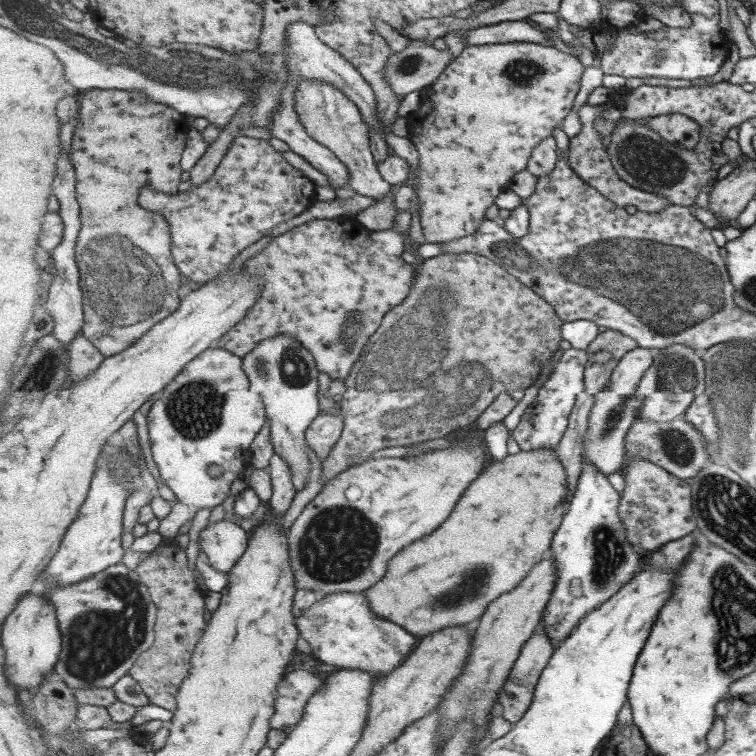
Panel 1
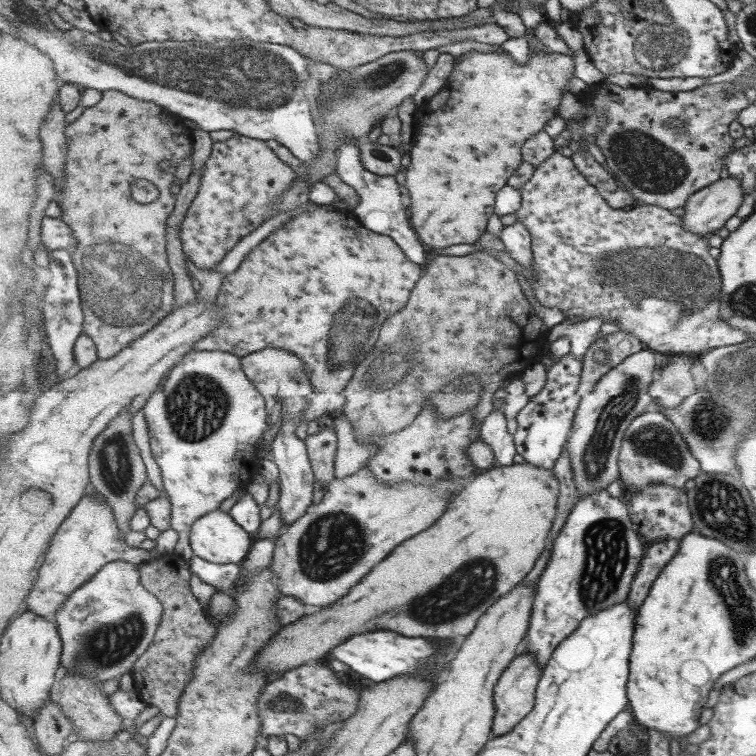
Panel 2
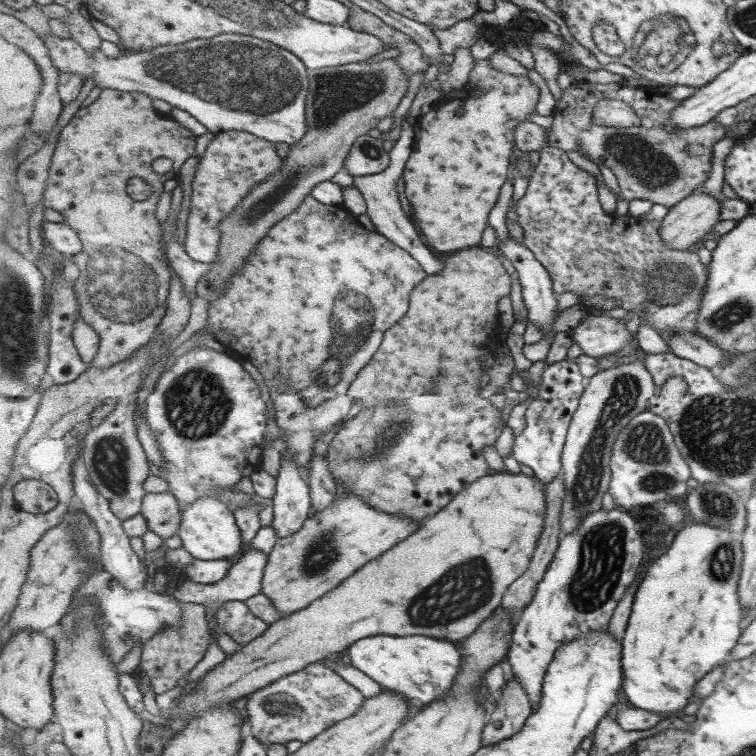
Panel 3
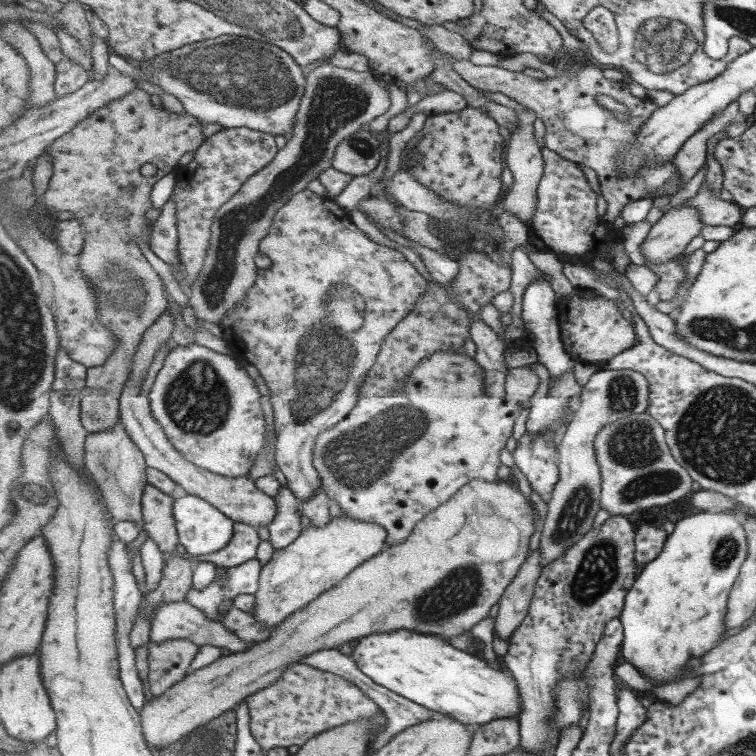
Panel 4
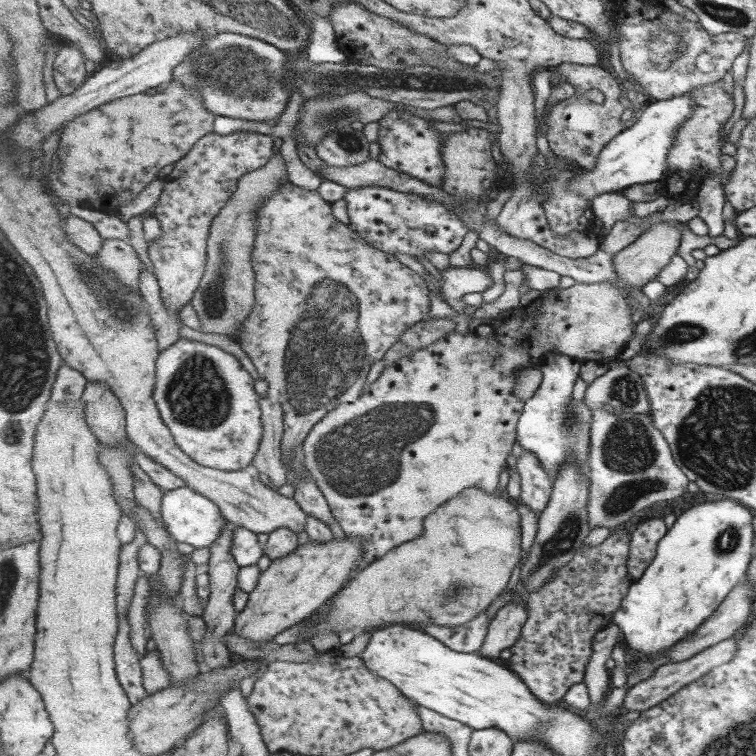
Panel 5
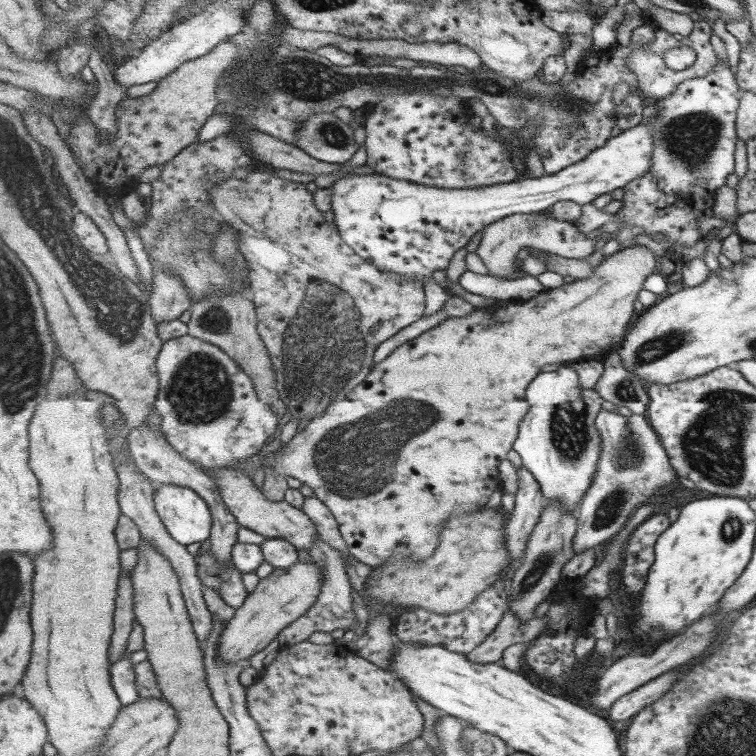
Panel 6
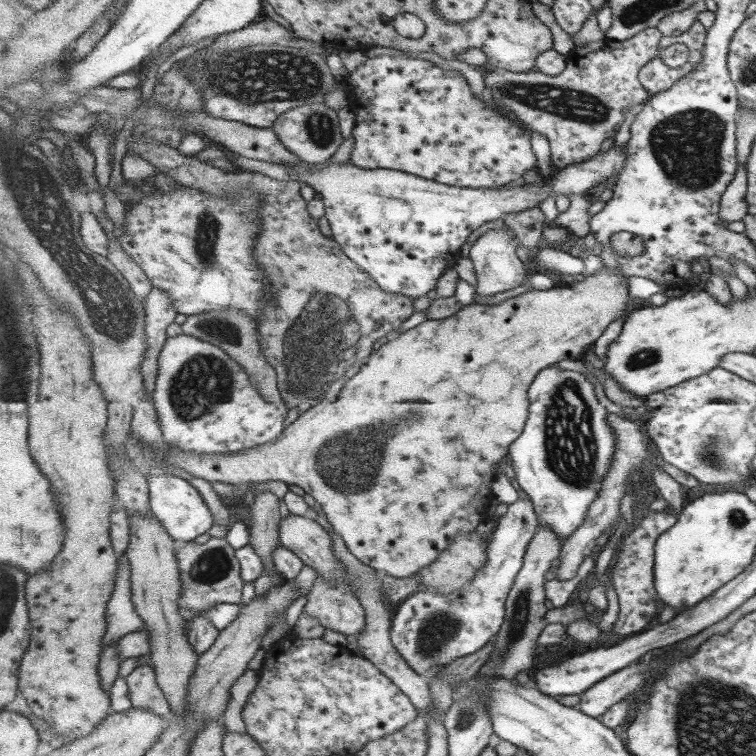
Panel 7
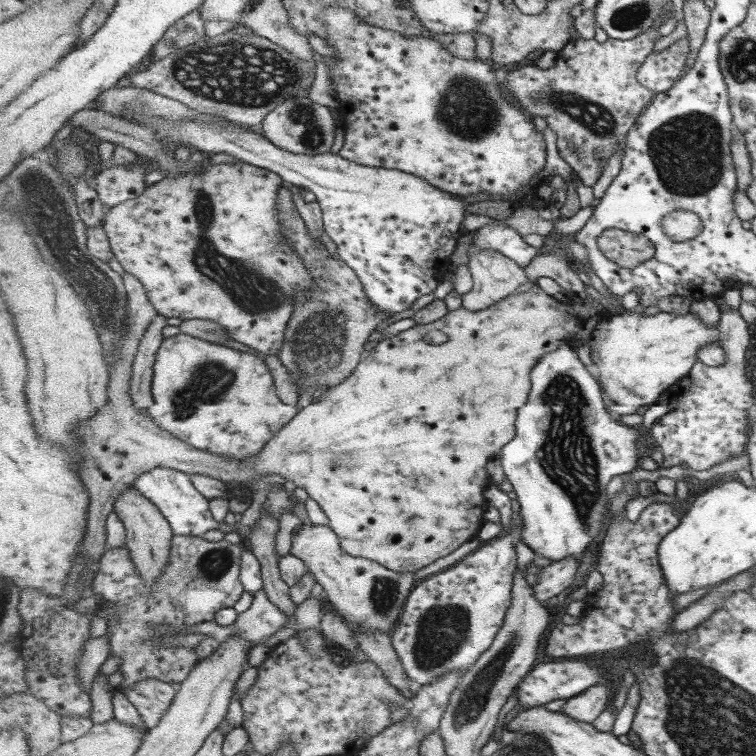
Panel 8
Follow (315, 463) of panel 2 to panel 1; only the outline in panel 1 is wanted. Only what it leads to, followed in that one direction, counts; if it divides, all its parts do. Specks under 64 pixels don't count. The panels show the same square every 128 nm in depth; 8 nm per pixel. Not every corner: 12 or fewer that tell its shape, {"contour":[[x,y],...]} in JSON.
{"contour":[[326,413],[306,433],[308,446],[324,462],[339,442],[345,421]]}

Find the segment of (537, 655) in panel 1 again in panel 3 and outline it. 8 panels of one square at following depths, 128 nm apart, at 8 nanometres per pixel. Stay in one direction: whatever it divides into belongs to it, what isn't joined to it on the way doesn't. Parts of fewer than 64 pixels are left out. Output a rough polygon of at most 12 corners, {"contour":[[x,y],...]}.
{"contour":[[513,677],[488,718],[483,746],[515,737],[534,706]]}

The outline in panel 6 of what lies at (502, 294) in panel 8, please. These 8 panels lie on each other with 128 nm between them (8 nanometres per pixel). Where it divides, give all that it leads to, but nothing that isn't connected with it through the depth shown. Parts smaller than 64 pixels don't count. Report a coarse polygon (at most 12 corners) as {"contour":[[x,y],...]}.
{"contour":[[546,213],[486,226],[476,251],[491,275],[521,273],[519,258],[539,249],[585,259],[596,236]]}

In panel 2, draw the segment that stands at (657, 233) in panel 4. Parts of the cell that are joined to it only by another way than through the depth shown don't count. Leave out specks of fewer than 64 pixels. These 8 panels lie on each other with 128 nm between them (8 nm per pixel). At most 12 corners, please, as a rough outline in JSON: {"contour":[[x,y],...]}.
{"contour":[[729,176],[692,194],[685,229],[709,236],[725,227],[745,198]]}

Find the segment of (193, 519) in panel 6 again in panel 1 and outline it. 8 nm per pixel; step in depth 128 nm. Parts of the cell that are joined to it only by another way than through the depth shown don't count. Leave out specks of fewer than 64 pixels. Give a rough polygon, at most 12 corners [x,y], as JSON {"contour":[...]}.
{"contour":[[237,522],[200,531],[211,566],[230,572],[248,549],[251,532]]}

